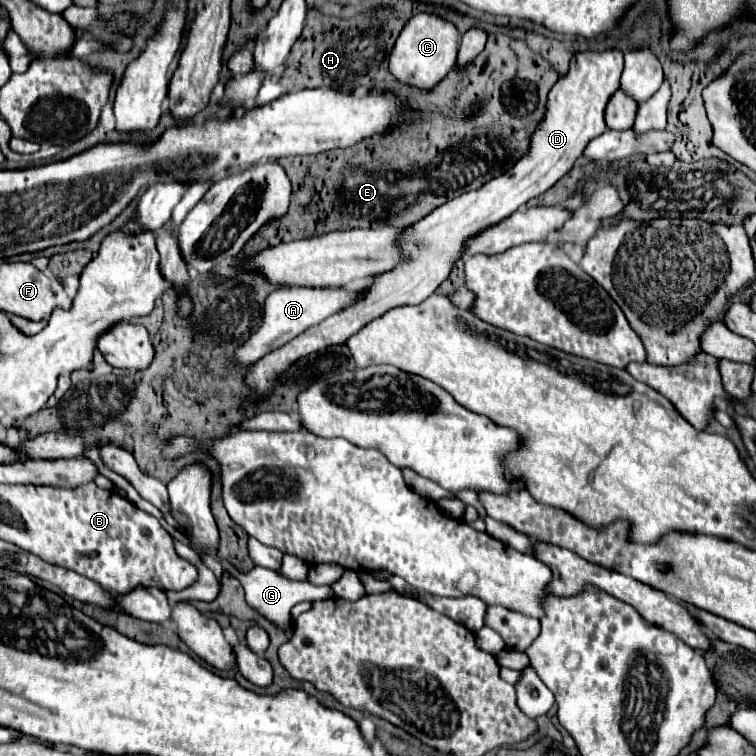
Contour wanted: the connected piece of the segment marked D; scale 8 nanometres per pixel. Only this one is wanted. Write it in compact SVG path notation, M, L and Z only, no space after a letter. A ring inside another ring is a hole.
M610 50L610 52L578 52L572 62L570 62L570 70L566 76L562 76L556 86L550 90L548 94L548 102L546 102L546 112L544 112L544 118L542 122L536 126L536 130L532 132L530 136L530 146L528 146L528 152L504 174L492 178L488 184L484 184L482 188L474 190L474 192L466 192L466 194L460 194L458 198L442 204L440 208L436 208L434 212L430 212L426 218L422 218L420 222L416 222L414 226L410 226L404 234L404 240L400 240L400 248L402 248L402 254L404 258L410 258L402 264L398 264L392 272L388 274L382 274L382 276L376 276L374 284L370 284L370 290L366 294L364 300L360 300L358 304L346 308L346 310L340 310L338 314L326 318L324 322L320 322L318 326L312 326L308 328L306 332L302 332L300 336L296 336L294 340L290 340L288 344L284 344L282 348L266 354L264 358L260 358L256 362L256 366L252 366L252 372L248 372L248 384L254 388L256 394L260 396L266 396L274 378L288 370L288 366L292 362L296 362L298 358L304 358L312 352L318 352L326 346L334 346L334 344L342 344L346 342L354 332L358 332L360 328L364 328L368 322L372 322L374 318L378 318L380 314L388 312L390 308L396 308L396 306L406 306L406 304L420 304L424 302L428 296L434 294L434 290L448 278L448 272L452 270L452 264L462 256L462 244L478 234L480 230L488 228L488 226L494 226L498 224L502 218L510 216L512 212L516 212L520 206L524 206L528 200L544 194L550 186L554 186L562 176L566 176L574 162L582 156L586 144L594 138L594 136L600 136L604 130L606 130L606 124L604 124L604 108L608 104L608 100L612 98L612 94L620 88L620 74L622 74L622 52L618 50Z

